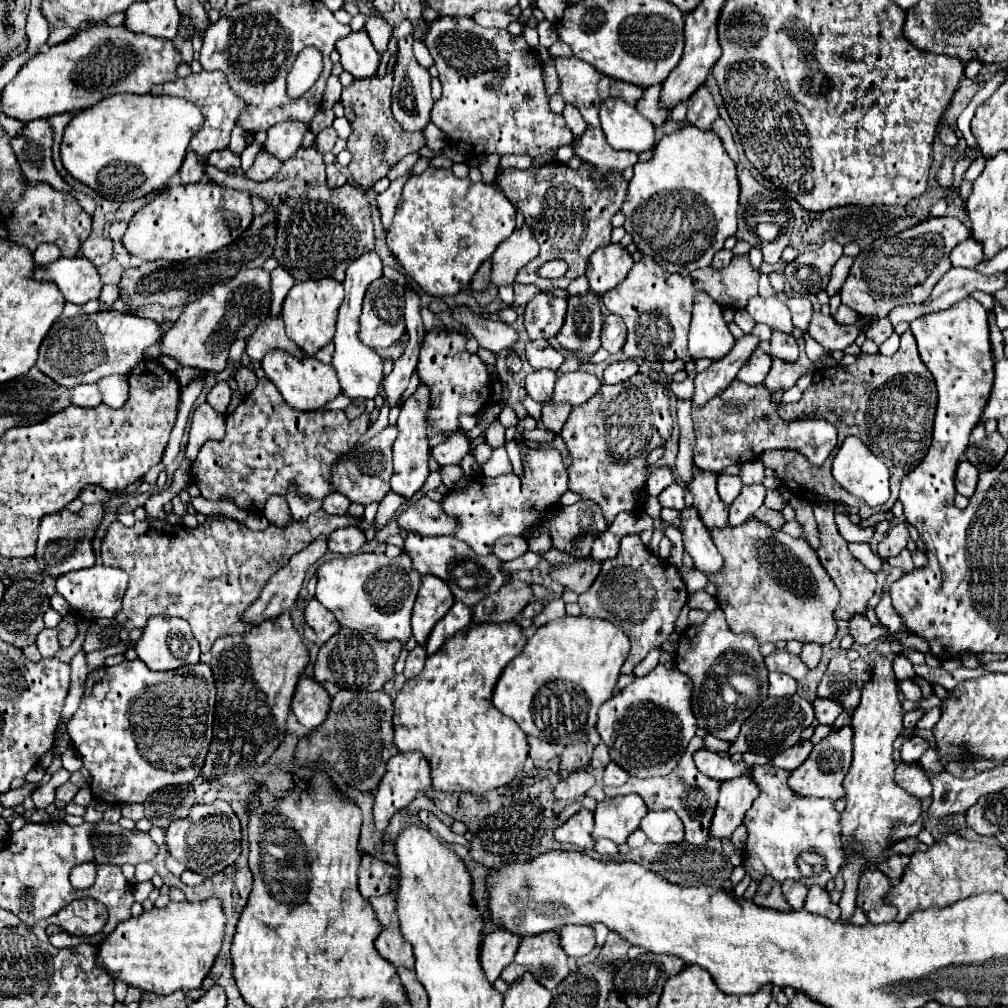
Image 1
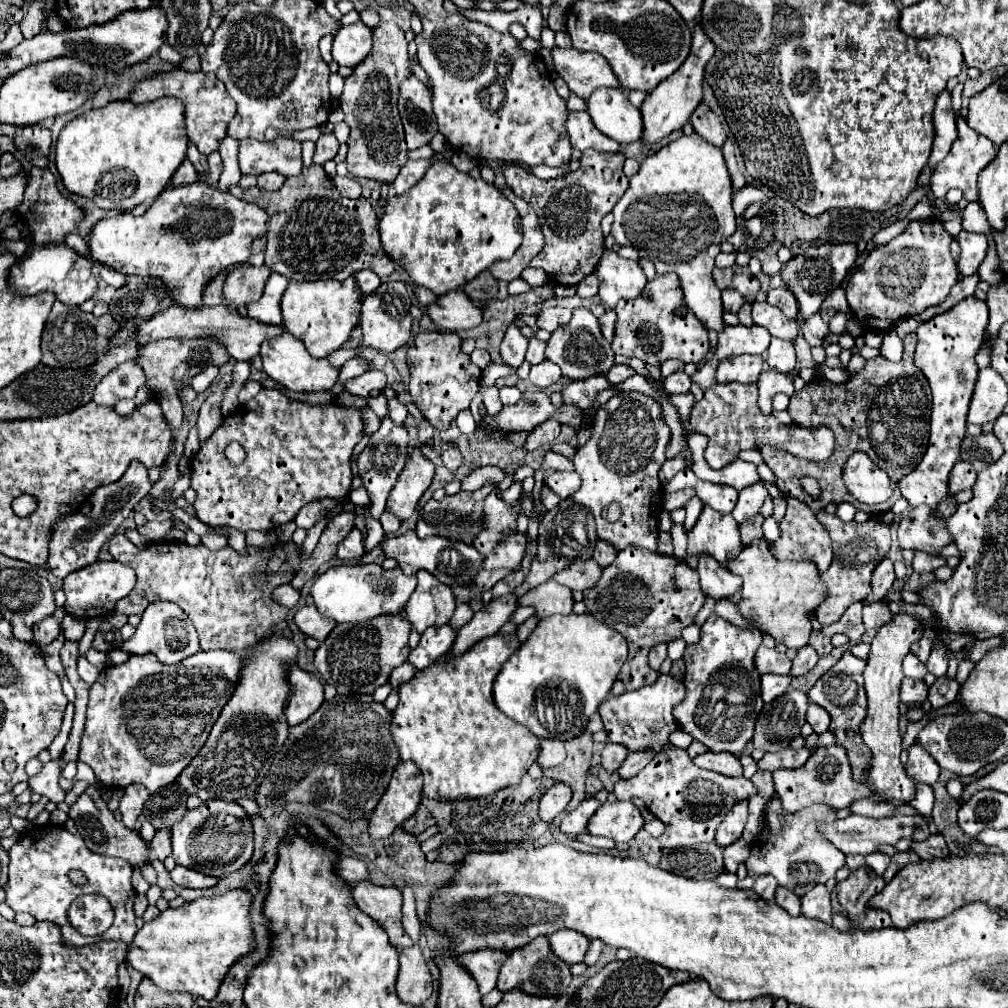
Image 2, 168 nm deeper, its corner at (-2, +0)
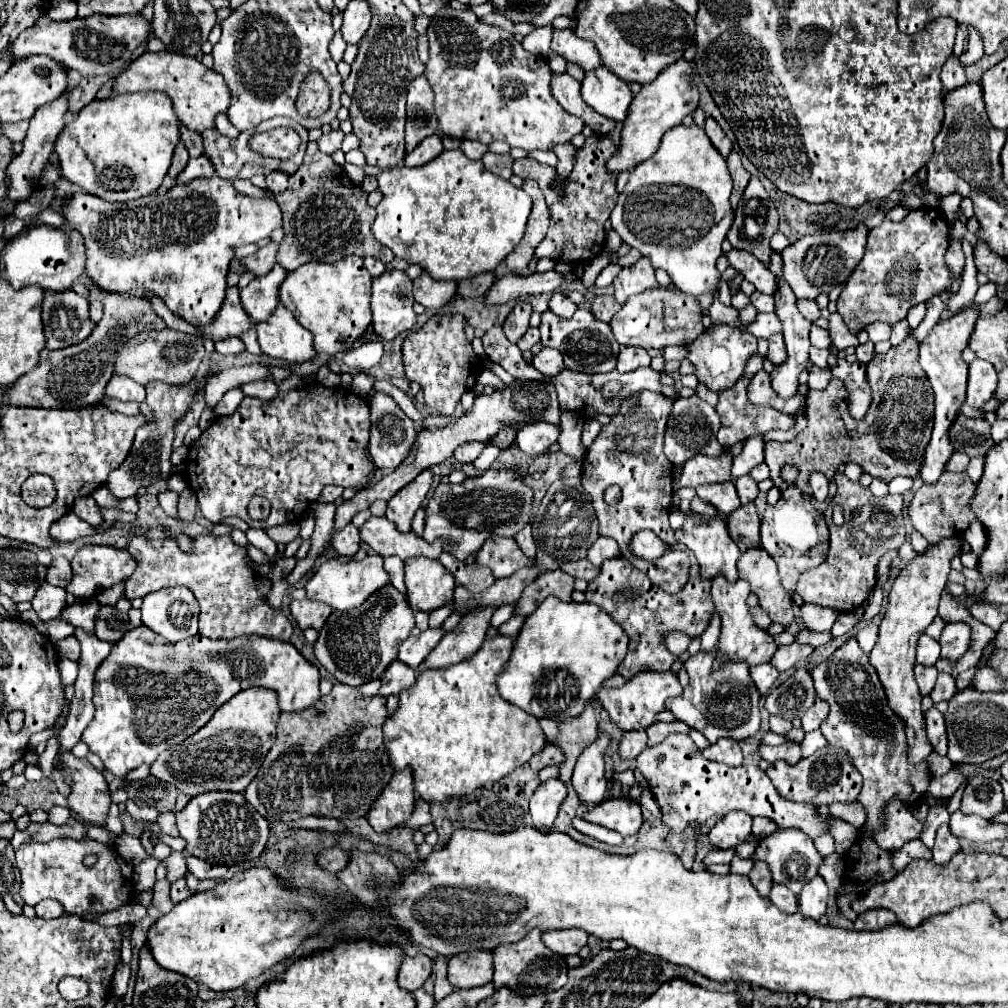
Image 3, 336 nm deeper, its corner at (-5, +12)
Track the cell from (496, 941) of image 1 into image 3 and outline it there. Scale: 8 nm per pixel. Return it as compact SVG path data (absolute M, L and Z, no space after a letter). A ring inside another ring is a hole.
M468 951L450 957L448 981L452 987L472 989L492 981L492 951Z

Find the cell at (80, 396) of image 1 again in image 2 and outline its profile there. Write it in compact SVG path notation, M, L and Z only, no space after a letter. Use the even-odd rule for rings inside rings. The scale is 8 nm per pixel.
M129 361L111 371L97 385L93 401L97 405L115 407L115 403L121 399L133 399L141 385L145 385L145 381L141 379L141 371L137 371L137 367L133 367L133 361Z

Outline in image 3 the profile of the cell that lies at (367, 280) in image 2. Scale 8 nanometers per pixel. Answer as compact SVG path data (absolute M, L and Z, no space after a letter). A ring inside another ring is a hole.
M364 257L364 265L372 277L380 277L386 271L386 265L382 261L378 261L376 257Z

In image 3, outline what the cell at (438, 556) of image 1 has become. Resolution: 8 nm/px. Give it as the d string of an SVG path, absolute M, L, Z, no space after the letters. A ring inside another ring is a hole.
M372 517L360 527L360 537L368 543L378 555L398 555L402 561L410 557L428 557L438 559L444 553L444 541L436 539L434 543L426 543L414 531L402 533L396 531L396 525L390 523L386 517Z

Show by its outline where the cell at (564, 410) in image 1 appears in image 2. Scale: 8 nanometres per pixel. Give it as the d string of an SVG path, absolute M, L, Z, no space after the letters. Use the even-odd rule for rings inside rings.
M549 419L549 421L541 423L539 427L535 427L535 429L529 433L529 437L527 437L523 449L525 449L527 453L533 453L533 451L537 451L537 449L543 449L543 447L547 447L549 443L553 443L553 441L559 437L559 433L561 433L561 423L555 421L555 419Z

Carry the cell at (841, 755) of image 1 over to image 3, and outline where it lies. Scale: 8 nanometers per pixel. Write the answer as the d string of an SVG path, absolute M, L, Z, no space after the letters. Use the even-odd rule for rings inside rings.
M826 745L810 757L800 759L796 765L788 765L784 761L776 761L766 769L774 787L784 799L804 801L812 805L830 805L836 801L854 801L860 793L860 771L856 771L852 759L848 759L846 751L838 747Z

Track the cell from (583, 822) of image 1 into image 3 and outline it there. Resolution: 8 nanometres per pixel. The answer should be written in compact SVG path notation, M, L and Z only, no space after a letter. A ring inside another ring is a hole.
M600 735L580 757L574 767L572 785L586 807L594 807L604 801L606 779L604 779L604 759L602 753L610 743L608 735Z

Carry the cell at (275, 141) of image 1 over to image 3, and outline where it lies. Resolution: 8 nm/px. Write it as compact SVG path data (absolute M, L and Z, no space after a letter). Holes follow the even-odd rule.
M298 125L298 131L300 131L300 137L302 137L302 145L298 149L298 153L288 159L288 161L276 161L276 159L268 159L268 157L262 157L262 155L256 155L256 151L252 151L248 147L248 137L252 137L252 131L244 131L240 133L236 139L230 139L230 137L224 137L220 135L216 129L210 129L210 131L204 131L202 137L204 137L204 153L212 159L214 167L216 167L216 173L222 177L222 179L234 179L234 177L240 177L240 179L250 179L252 175L268 175L268 171L284 171L284 173L294 173L300 163L302 163L302 157L304 157L304 151L306 151L306 145L308 145L308 131L304 127Z

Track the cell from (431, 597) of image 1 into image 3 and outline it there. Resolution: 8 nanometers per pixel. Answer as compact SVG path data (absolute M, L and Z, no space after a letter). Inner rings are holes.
M416 557L416 559L408 559L404 567L406 567L406 597L414 611L430 613L452 601L452 591L456 589L456 583L440 561L432 561L428 557Z

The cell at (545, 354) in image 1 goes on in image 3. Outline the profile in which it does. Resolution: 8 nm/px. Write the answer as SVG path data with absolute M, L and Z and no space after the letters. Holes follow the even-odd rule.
M530 327L530 329L526 331L526 335L518 341L518 347L520 347L522 351L528 351L528 349L532 349L536 343L540 343L540 331L534 329L534 327Z

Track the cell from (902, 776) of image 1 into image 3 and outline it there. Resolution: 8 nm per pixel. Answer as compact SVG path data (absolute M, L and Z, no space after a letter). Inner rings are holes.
M928 709L924 711L924 721L926 721L926 737L932 749L938 755L946 755L946 727L944 727L944 717L938 709Z

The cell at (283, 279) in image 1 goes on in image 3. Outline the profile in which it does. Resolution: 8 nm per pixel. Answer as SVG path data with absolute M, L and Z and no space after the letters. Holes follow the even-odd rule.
M276 263L268 275L252 279L248 283L248 287L240 291L242 305L256 323L268 319L268 315L272 315L274 307L278 307L278 303L280 303L278 289L280 289L280 283L286 279L286 275L288 275L288 271L284 271L284 267L280 267Z

